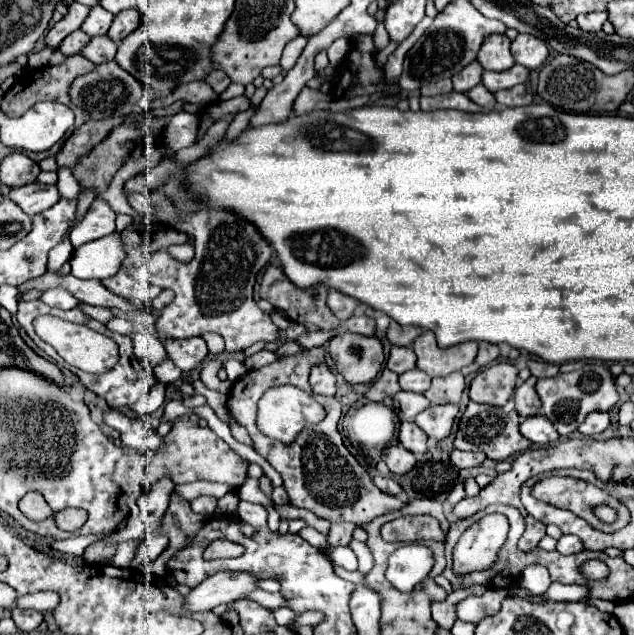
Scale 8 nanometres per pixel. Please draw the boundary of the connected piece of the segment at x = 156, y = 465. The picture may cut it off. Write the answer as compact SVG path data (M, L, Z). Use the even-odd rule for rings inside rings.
M176 422L172 426L170 434L164 438L166 440L164 450L156 452L156 454L146 454L145 472L152 484L158 482L164 474L168 474L174 480L174 484L196 482L196 480L224 482L230 486L242 486L244 484L250 464L246 460L242 460L242 456L232 452L228 448L228 444L222 438L218 438L210 428L200 428L194 422L182 422L180 424L180 438L184 438L184 440L178 442L178 422Z

